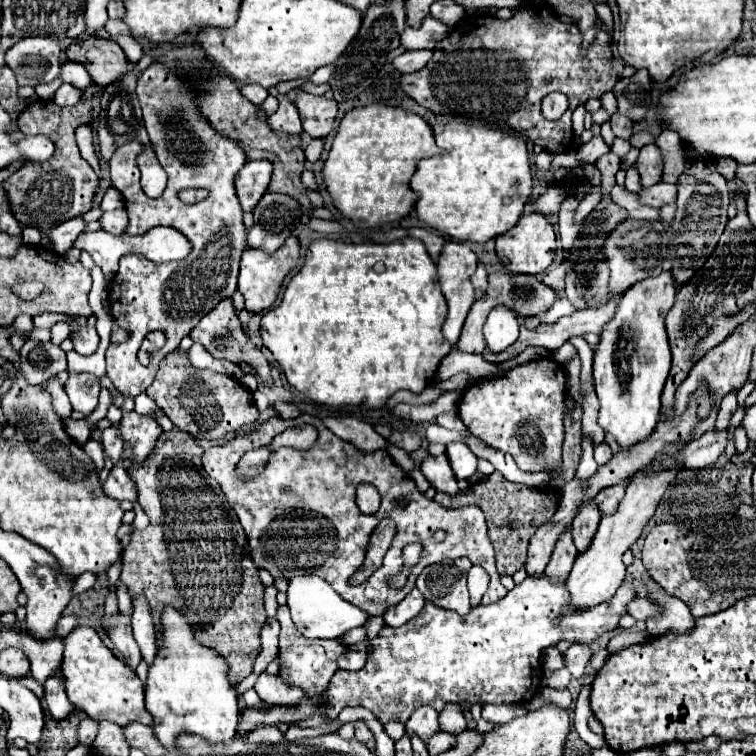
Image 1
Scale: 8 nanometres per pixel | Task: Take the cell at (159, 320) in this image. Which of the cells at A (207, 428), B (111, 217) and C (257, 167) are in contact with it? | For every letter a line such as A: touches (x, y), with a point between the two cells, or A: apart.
A: touches (158, 368)
B: touches (127, 218)
C: touches (234, 186)

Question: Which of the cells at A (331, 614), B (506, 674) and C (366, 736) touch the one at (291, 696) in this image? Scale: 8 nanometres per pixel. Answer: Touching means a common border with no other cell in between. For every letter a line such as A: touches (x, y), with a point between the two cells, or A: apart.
A: apart
B: touches (287, 706)
C: apart

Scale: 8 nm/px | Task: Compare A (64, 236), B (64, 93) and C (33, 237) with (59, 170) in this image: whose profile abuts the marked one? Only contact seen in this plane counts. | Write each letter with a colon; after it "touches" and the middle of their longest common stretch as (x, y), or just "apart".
A: touches (62, 222)
B: touches (65, 106)
C: touches (34, 227)

